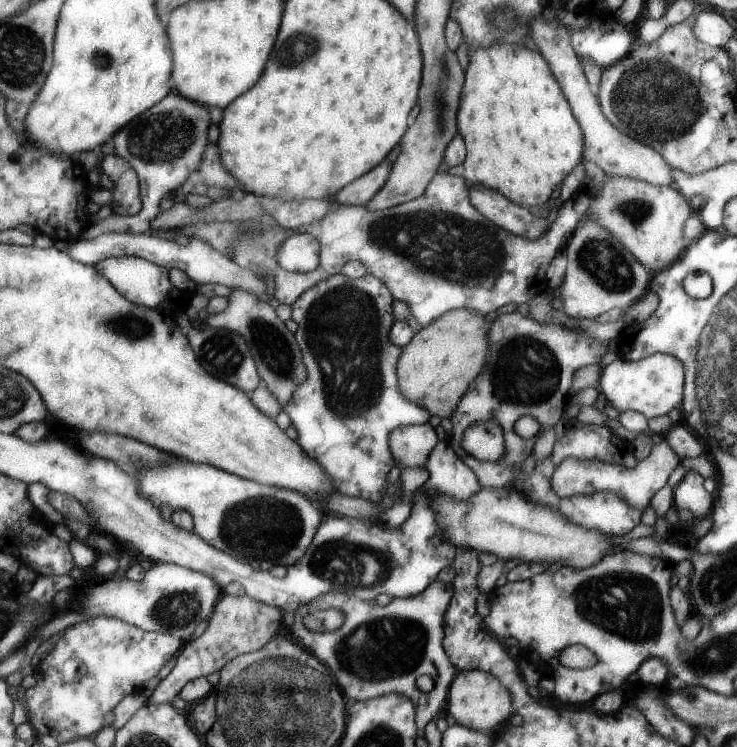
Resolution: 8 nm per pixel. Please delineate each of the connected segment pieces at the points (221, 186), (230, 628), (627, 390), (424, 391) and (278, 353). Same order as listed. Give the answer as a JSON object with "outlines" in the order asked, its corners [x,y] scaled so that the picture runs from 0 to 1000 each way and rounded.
{"outlines":[[[[282,193],[274,220],[258,233],[252,246],[242,249],[233,258],[237,264],[277,262],[289,272],[312,266],[312,257],[320,249],[324,249],[323,238],[309,233],[309,225],[301,222],[293,193]]],[[[301,798],[296,803],[290,822],[285,822],[281,843],[274,851],[258,857],[239,884],[239,889],[231,902],[223,908],[202,932],[204,942],[231,942],[252,916],[269,906],[282,906],[285,902],[301,898],[307,889],[322,882],[328,876],[347,873],[358,866],[361,859],[372,853],[372,849],[383,838],[383,819],[374,811],[350,806],[339,798]]],[[[897,473],[858,485],[837,481],[830,487],[815,493],[811,522],[820,527],[825,538],[840,552],[860,549],[874,554],[877,561],[905,556],[910,549],[923,546],[925,535],[929,533],[929,490],[925,489],[925,485],[919,478]]],[[[624,412],[605,418],[586,434],[563,446],[545,466],[544,481],[539,486],[540,519],[545,527],[578,548],[585,557],[611,561],[620,550],[627,530],[636,523],[638,514],[653,502],[664,473],[665,431],[658,423]]],[[[312,386],[315,392],[309,402],[307,415],[300,419],[285,422],[266,440],[277,438],[311,440],[320,444],[334,455],[334,461],[342,474],[354,510],[361,511],[372,530],[381,537],[381,541],[391,541],[399,527],[399,514],[415,509],[415,490],[410,485],[407,462],[398,446],[392,446],[387,431],[383,431],[370,410],[364,407],[361,399],[351,398],[345,391],[334,391],[328,386]]]]}

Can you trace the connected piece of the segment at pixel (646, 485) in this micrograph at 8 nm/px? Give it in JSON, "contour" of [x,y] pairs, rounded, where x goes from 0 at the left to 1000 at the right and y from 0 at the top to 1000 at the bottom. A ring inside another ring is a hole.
{"contour":[[[904,586],[896,594],[885,596],[883,605],[874,616],[863,618],[859,625],[833,622],[807,616],[779,616],[772,613],[765,618],[749,640],[752,660],[757,665],[775,665],[777,663],[805,663],[811,659],[829,659],[845,668],[863,683],[874,683],[882,675],[889,661],[905,649],[906,641],[915,628],[924,622],[920,608],[906,597]]]}

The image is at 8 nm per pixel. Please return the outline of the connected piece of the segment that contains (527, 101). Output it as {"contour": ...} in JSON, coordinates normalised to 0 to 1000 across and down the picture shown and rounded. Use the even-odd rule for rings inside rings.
{"contour":[[[668,59],[662,64],[646,64],[638,72],[632,118],[627,118],[627,150],[621,150],[621,174],[632,187],[638,209],[632,209],[632,220],[611,224],[609,232],[632,238],[635,244],[659,246],[692,262],[692,270],[708,276],[738,280],[738,270],[744,270],[752,249],[765,244],[790,214],[792,187],[787,166],[741,80],[731,70],[712,62]]]}

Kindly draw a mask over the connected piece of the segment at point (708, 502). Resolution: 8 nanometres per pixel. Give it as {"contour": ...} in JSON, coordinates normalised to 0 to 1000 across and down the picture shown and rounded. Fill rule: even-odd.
{"contour":[[[939,629],[931,633],[928,641],[913,656],[913,677],[919,684],[935,683],[946,693],[967,684],[970,663],[958,657],[955,643],[954,637]]]}

